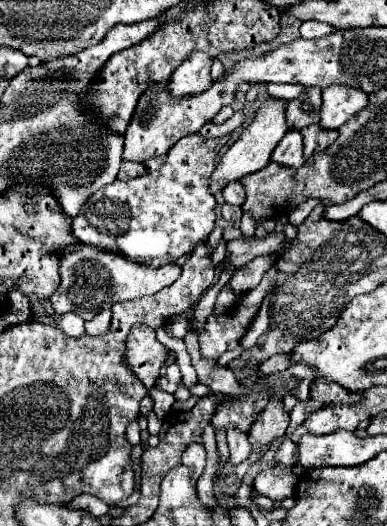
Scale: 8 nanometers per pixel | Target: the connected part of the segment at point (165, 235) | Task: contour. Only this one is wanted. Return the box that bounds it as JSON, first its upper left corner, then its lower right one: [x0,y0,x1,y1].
[72,132,228,268]

